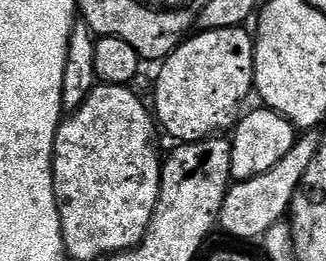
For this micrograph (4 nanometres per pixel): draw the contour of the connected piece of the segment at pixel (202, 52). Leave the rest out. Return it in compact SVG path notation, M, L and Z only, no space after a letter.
M244 27L238 29L206 29L181 41L180 46L164 58L159 66L159 69L161 68L160 74L156 77L154 117L159 128L161 125L176 143L202 141L206 137L220 135L231 130L241 112L240 104L247 99L248 92L251 94L254 89L255 54L256 46L253 34Z

